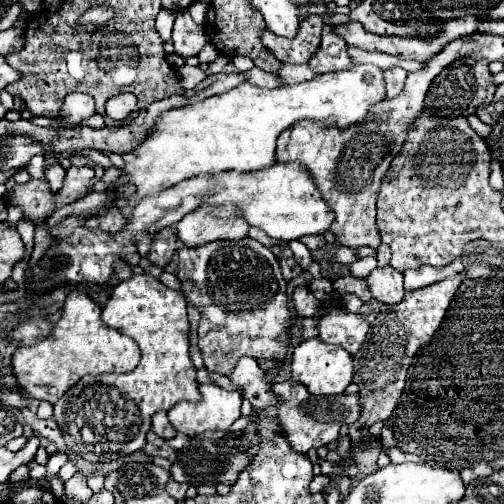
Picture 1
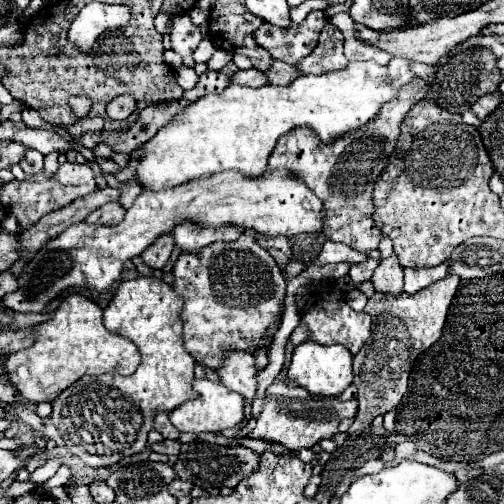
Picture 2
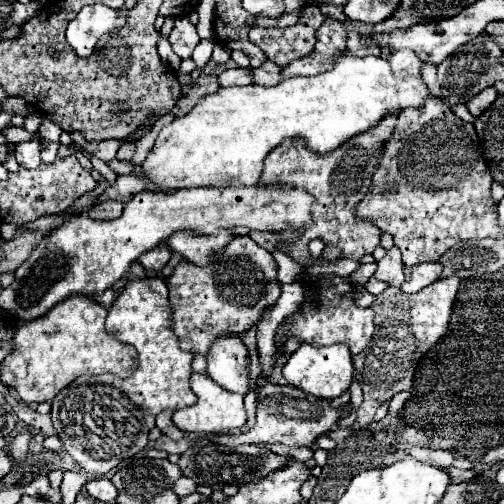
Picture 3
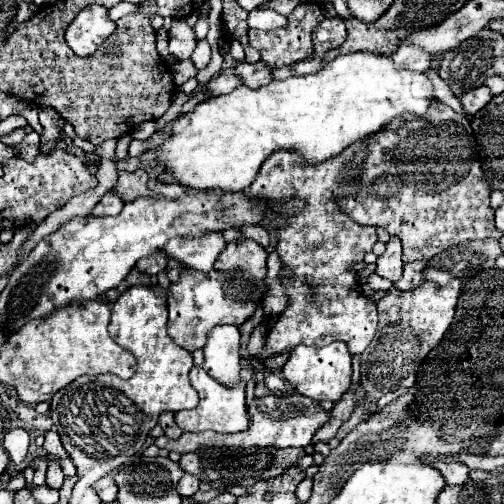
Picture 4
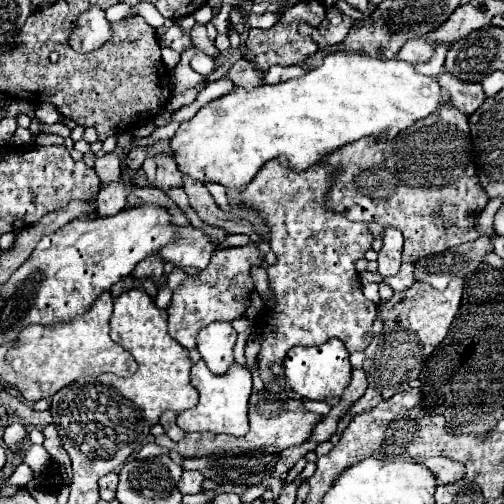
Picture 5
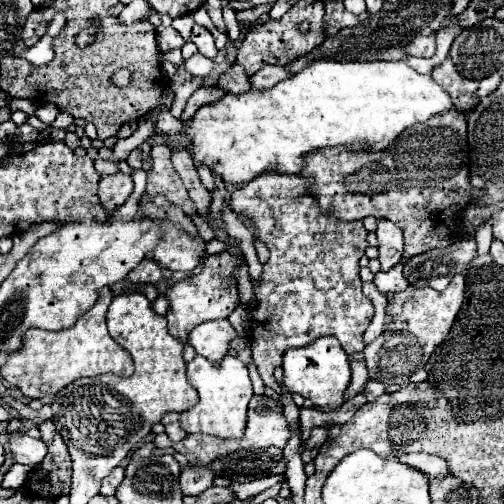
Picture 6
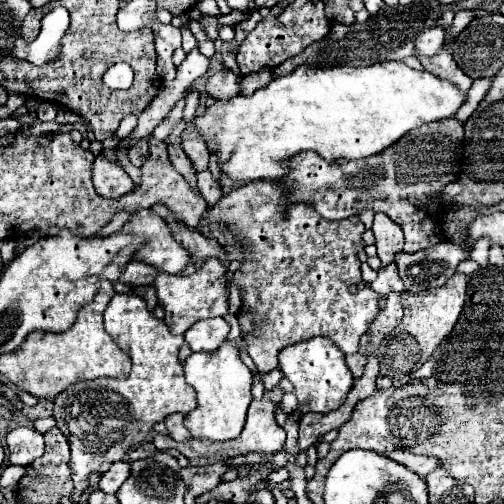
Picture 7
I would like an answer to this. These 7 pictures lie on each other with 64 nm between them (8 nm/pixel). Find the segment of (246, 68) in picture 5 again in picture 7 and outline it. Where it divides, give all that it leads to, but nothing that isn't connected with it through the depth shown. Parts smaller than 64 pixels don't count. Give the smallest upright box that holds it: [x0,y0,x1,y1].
[206,70,240,100]

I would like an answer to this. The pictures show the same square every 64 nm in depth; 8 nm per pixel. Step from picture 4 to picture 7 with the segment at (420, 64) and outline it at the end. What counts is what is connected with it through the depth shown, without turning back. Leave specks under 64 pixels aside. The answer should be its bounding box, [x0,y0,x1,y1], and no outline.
[416,24,444,56]

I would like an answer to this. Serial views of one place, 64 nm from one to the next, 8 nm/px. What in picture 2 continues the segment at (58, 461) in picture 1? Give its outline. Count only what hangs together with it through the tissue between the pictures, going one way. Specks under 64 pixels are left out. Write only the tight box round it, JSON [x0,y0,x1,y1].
[29,462,61,483]

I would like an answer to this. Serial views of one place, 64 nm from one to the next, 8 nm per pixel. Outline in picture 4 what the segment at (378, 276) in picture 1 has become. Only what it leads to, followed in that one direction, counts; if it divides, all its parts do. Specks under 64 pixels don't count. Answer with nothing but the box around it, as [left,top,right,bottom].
[376,236,402,282]

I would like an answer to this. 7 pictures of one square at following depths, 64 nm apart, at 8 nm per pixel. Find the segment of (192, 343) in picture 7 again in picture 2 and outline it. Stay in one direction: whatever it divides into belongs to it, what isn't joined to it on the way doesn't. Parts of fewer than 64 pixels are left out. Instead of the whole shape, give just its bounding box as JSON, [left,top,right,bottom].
[214,350,256,400]

